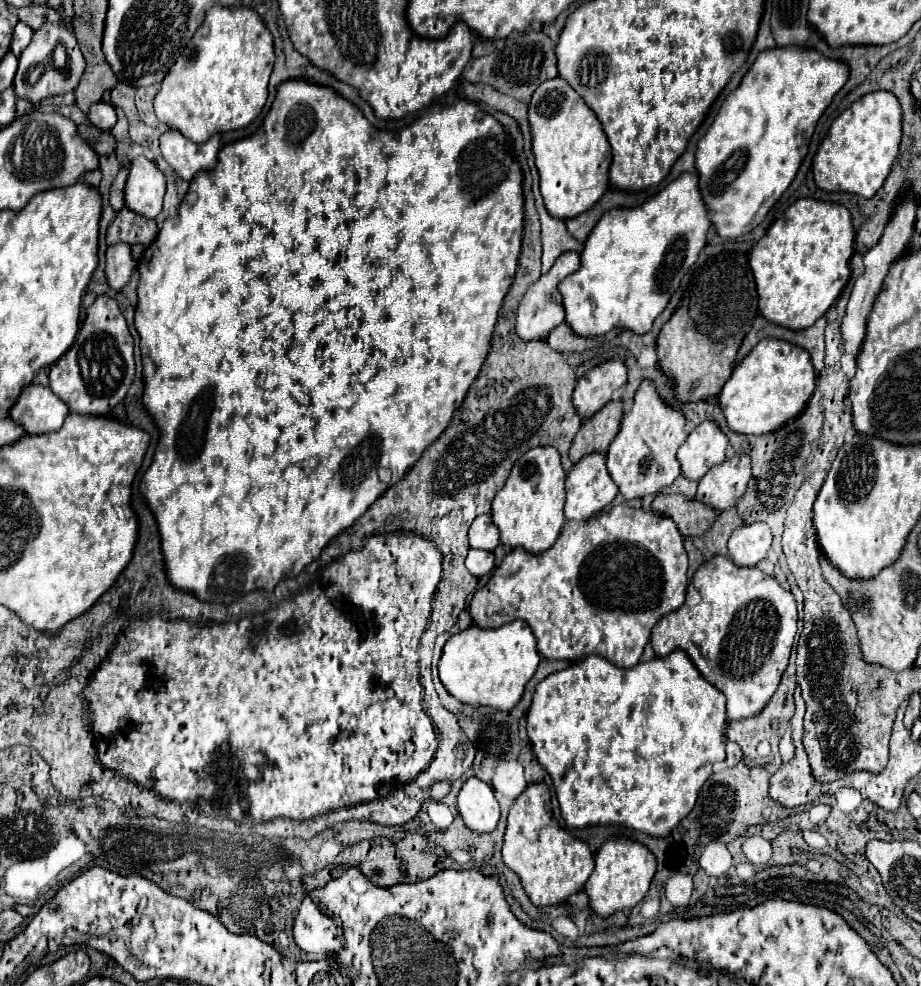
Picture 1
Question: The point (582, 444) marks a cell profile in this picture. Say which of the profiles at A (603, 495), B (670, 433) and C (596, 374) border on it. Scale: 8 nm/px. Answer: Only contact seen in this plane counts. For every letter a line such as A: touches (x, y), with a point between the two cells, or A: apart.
A: touches (590, 453)
B: touches (617, 432)
C: touches (598, 411)

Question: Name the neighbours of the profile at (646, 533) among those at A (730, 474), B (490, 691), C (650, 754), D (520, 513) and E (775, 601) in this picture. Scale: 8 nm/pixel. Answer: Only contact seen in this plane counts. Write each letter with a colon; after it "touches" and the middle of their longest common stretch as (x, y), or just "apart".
A: apart
B: touches (511, 622)
C: touches (608, 660)
D: touches (542, 551)
E: touches (670, 611)

